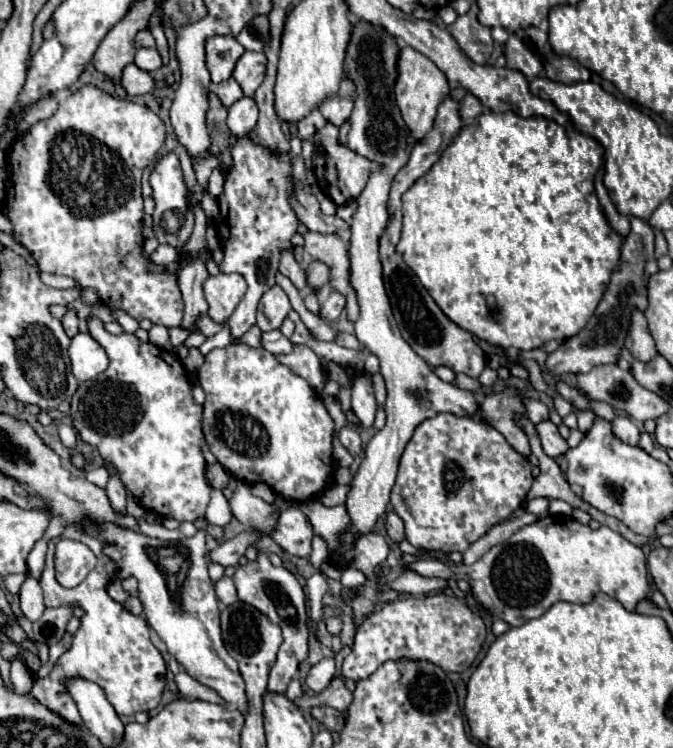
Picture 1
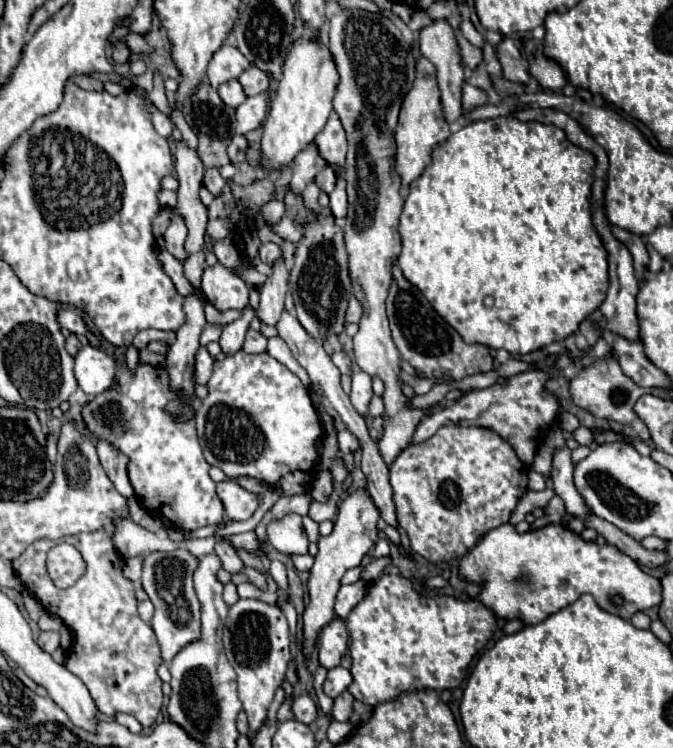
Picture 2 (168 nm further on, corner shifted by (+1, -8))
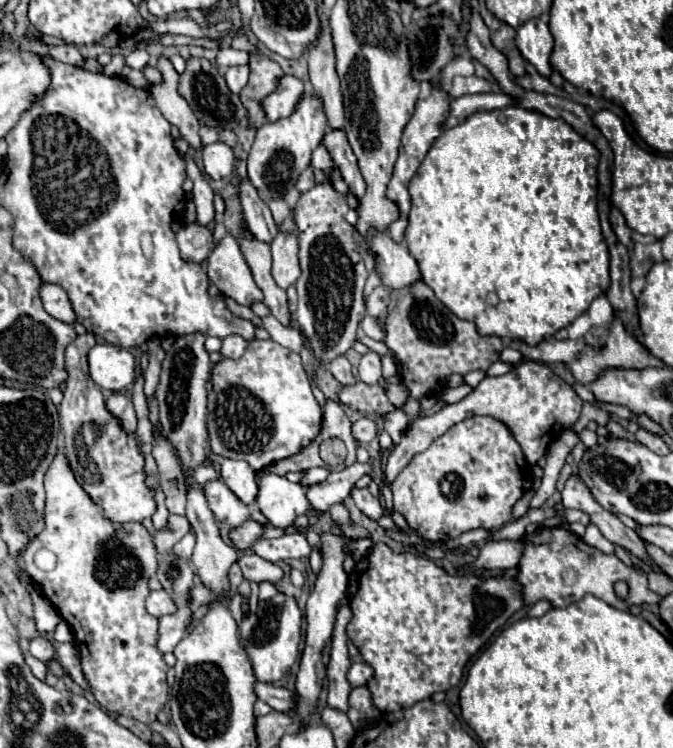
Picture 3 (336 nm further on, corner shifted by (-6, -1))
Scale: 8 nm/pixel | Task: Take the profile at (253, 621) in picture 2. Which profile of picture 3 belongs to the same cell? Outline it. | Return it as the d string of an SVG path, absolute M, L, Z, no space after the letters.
M276 593L268 601L258 601L256 611L244 615L244 619L238 623L240 643L252 661L256 681L276 683L294 665L294 661L300 655L300 651L298 651L298 645L302 639L300 625L302 625L302 613L296 605L296 601L284 593Z

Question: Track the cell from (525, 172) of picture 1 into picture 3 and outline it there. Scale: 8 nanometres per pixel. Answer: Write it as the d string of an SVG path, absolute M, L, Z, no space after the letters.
M510 105L504 109L494 111L482 111L470 115L464 123L446 129L430 147L426 159L422 161L418 173L410 181L410 195L412 195L412 209L408 213L408 227L406 227L406 241L408 251L414 255L422 281L432 287L436 297L460 319L472 321L478 327L480 335L496 335L496 337L508 337L518 339L524 343L540 343L546 337L552 337L556 331L568 327L576 317L580 317L590 303L608 291L610 287L610 275L608 275L608 263L610 253L608 245L602 237L600 219L598 219L598 181L596 181L596 169L598 169L600 153L598 149L586 141L580 133L576 133L564 119L552 119L546 115L538 115L538 111L528 111L518 105Z

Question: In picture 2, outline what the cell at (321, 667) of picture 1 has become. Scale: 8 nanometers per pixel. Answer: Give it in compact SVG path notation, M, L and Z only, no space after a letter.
M337 666L335 670L329 670L329 672L327 672L327 680L325 680L325 684L323 684L323 690L325 690L327 696L335 698L335 696L339 696L341 692L345 692L351 682L353 682L351 672L345 670L343 666Z

